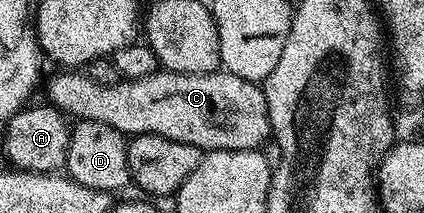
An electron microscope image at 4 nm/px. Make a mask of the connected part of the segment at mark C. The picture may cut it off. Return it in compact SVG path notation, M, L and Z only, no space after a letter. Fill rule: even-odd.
M63 70L60 76L55 76L51 80L51 85L47 88L47 96L46 99L50 101L54 107L58 108L60 112L66 114L68 117L74 118L76 121L81 120L92 120L93 122L105 122L105 126L113 126L118 132L123 133L124 136L130 138L132 136L144 136L145 133L149 134L157 134L161 138L169 138L173 142L185 142L189 146L197 146L198 148L202 148L204 153L208 152L220 152L221 150L259 150L262 149L264 146L263 143L268 143L269 140L269 125L267 123L267 103L265 102L265 94L263 93L262 87L256 81L253 80L246 80L245 78L237 78L237 74L233 74L232 72L226 70L220 70L217 72L206 72L205 74L181 74L180 72L168 72L166 70L160 70L158 72L154 72L153 74L149 74L149 78L137 78L136 80L124 80L120 78L114 85L99 85L97 82L93 81L84 74L82 71L79 70Z

